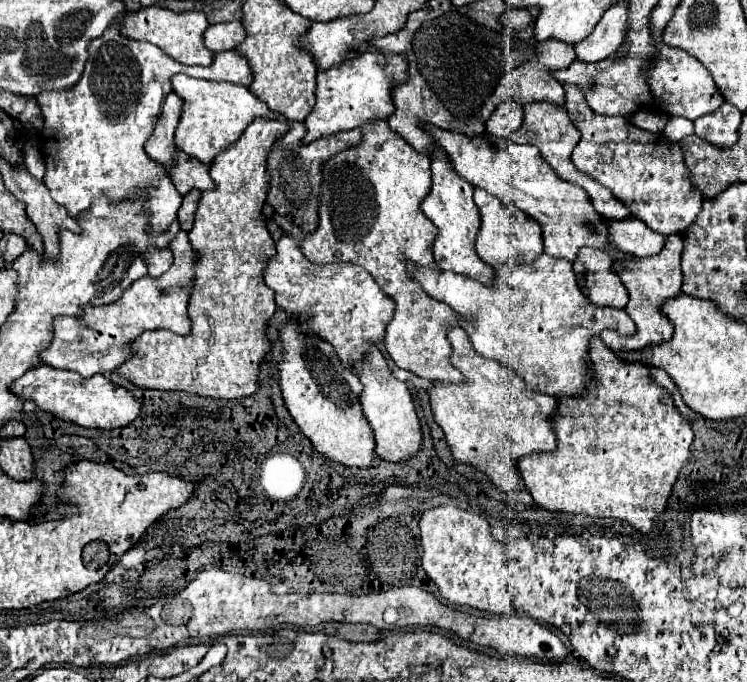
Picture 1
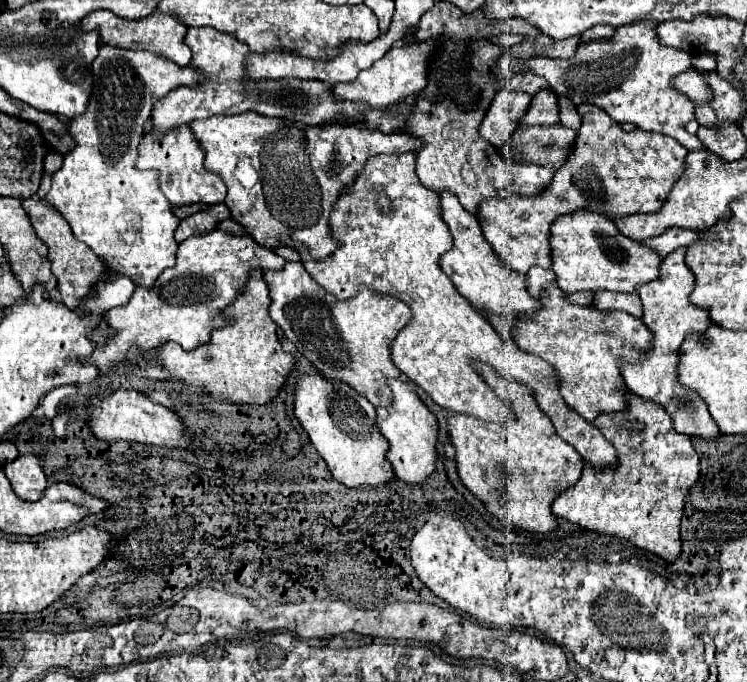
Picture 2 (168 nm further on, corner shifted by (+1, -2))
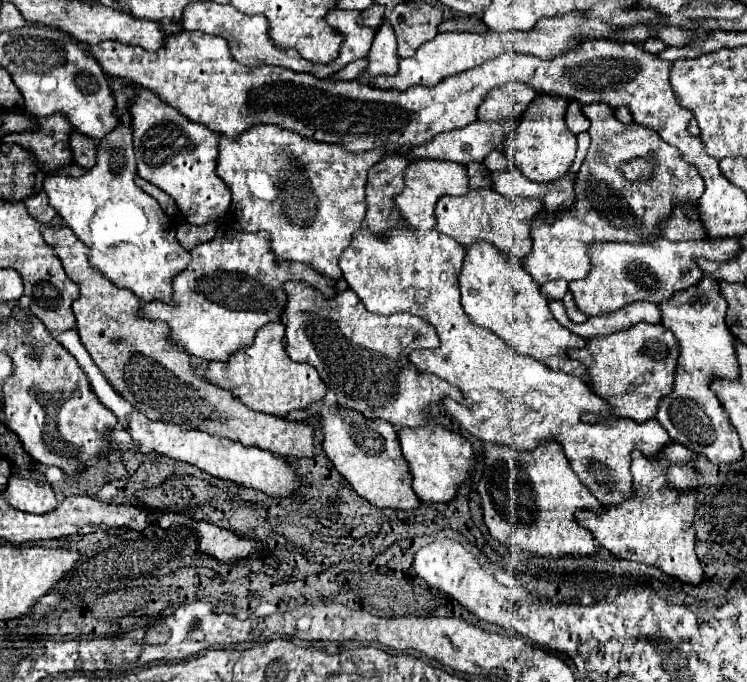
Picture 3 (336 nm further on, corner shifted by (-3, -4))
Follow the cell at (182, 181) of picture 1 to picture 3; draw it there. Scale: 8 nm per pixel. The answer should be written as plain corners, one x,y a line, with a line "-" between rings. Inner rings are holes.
147,88
141,90
137,104
133,104
133,146
139,176
167,192
189,224
201,226
213,218
223,218
231,204
229,188
215,174
217,140
219,134
189,122

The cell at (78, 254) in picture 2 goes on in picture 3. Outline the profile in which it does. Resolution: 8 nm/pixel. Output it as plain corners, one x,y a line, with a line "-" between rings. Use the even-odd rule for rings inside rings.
67,224
47,226
43,230
43,238
61,258
65,274
79,286
79,298
73,302
73,314
83,346
103,376
133,404
133,408
151,418
201,428
209,434
231,438
245,446
265,448
277,456
313,456
311,426
249,410
233,398
231,392
205,382
203,376
195,376
189,354
167,338
167,326
141,318
137,314
139,298
125,288
117,288
111,280
103,278
89,266
89,248

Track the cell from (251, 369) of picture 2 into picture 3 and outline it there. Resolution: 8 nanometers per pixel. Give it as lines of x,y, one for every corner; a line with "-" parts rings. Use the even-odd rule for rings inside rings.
281,320
267,322
257,330
253,344
239,348
235,354
229,356
227,362
203,362
205,380
229,390
247,408
279,418
285,418
291,410
301,410
307,404
321,400
327,388
321,382
317,370
307,362
293,362
287,356
283,334
285,324

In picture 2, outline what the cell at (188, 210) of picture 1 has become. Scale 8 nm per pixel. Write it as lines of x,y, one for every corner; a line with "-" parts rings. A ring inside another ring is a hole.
225,203
212,205
206,210
199,211
193,216
181,220
181,224
175,230
175,240
183,242
183,240
197,236
197,234
209,234
217,228
219,222
226,219
231,219
231,213

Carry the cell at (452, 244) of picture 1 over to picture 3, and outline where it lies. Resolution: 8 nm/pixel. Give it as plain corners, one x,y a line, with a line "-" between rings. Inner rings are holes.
475,242
465,248
465,260
459,274
461,304
465,314
493,334
497,334
511,350
531,356
553,370
565,370
577,374
587,382
585,368
567,356
567,348
583,348
587,340
563,328
551,314
549,302
541,296
537,282
515,262
509,262
493,244

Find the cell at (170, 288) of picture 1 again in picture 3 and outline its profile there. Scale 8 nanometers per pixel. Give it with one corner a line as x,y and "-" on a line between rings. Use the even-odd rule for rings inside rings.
223,226
217,236
209,242
203,242
191,250
191,262
189,266
179,272
173,278
173,300
175,306
163,304
159,300
145,302
139,310
143,318
149,320
161,320
169,326
169,338
173,338
179,346
183,346
189,354
199,356
203,360
221,360
225,362
229,354
233,354
241,346
249,346
255,338
255,332
267,324
269,320
275,320
281,316
285,308
285,292
283,282
285,280
303,280
311,284
313,288
321,290
325,296
333,296
333,280
327,276
319,276
309,264
297,264
297,262
281,262
273,256
273,250
269,248
269,234
257,232
257,234
245,234
237,232
233,228

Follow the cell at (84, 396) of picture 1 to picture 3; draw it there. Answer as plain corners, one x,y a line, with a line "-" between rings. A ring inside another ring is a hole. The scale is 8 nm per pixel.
133,410
131,418
127,420
125,430
139,444
139,452
145,452
145,454
157,452
157,454
165,454
175,460
195,464
197,468
205,470
211,476
263,490
269,496
291,496
299,486
299,478
295,476
295,472
289,468
289,464
281,456
275,456
257,446
243,446
241,442
211,436
211,434
207,434
203,430
195,430
195,428
183,428
181,424
149,420
139,410

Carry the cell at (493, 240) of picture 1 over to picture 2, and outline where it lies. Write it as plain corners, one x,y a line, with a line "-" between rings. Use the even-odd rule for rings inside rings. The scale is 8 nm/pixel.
593,104
577,106
583,124
577,132
571,158
557,170
549,188
539,196
489,198
481,206
481,226
495,254
517,272
531,266
551,268
551,224
561,214
593,210
609,220
637,213
654,213
685,172
687,150
671,136
659,132
625,132
605,110

